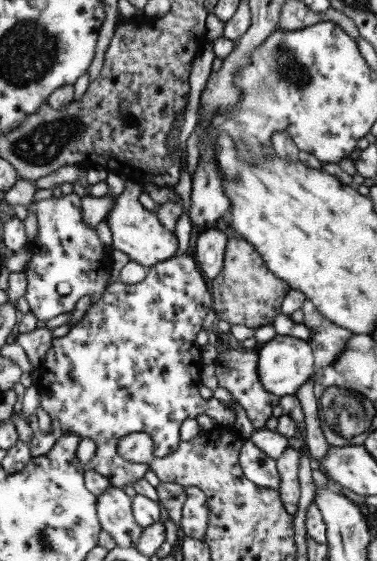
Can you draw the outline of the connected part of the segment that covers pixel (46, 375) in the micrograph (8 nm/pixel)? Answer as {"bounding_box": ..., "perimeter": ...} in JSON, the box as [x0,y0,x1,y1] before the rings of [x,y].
{"bounding_box":[27,255,234,489],"perimeter":[[[174,255],[168,261],[147,268],[144,279],[137,284],[126,285],[118,280],[112,282],[81,320],[72,325],[65,336],[54,338],[44,353],[38,395],[40,408],[50,417],[51,430],[48,433],[36,430],[36,436],[31,436],[27,444],[31,456],[46,454],[61,434],[72,433],[80,438],[90,438],[95,444],[95,452],[83,468],[104,475],[110,487],[121,489],[140,480],[149,470],[149,464],[130,463],[117,453],[116,443],[122,436],[130,432],[146,432],[152,440],[153,456],[162,458],[176,450],[180,441],[179,426],[185,418],[194,419],[204,414],[217,425],[231,427],[234,419],[232,412],[216,398],[202,400],[198,393],[198,386],[201,385],[198,373],[203,363],[200,348],[194,341],[196,334],[202,330],[202,318],[211,307],[208,281],[190,255]]]}

